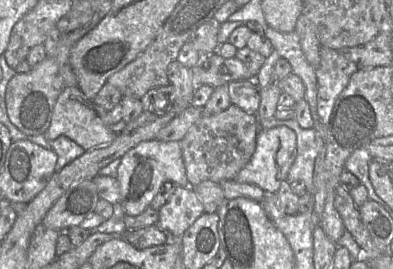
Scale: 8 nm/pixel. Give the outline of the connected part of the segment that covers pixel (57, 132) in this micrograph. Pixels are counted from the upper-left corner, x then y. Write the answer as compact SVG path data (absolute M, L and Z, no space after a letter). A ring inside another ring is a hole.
M78 86L67 87L57 98L49 126L43 135L48 141L53 141L59 136L68 137L85 151L107 145L116 137L108 114L108 111L88 99Z

